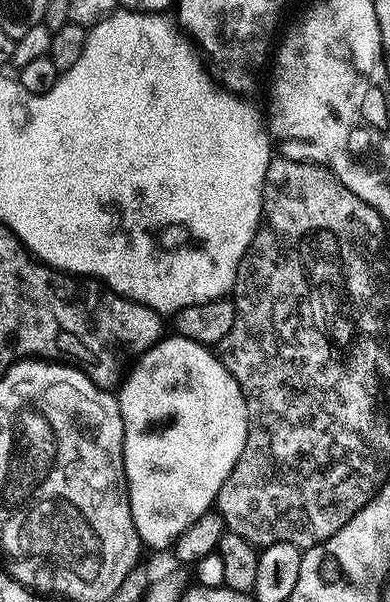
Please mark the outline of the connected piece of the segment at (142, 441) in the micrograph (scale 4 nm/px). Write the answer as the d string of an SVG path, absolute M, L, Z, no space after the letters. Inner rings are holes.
M166 335L158 344L150 346L141 357L133 362L132 368L125 374L116 396L120 415L124 419L124 471L126 472L126 484L130 486L132 523L136 523L138 540L147 550L169 550L180 535L180 531L185 531L189 525L196 523L196 519L200 519L200 515L211 512L215 508L218 492L224 479L228 479L232 467L236 467L236 459L240 459L240 451L244 451L244 439L248 435L248 411L244 403L244 395L240 391L236 379L232 379L232 375L223 367L221 360L207 346L196 343L192 339Z

